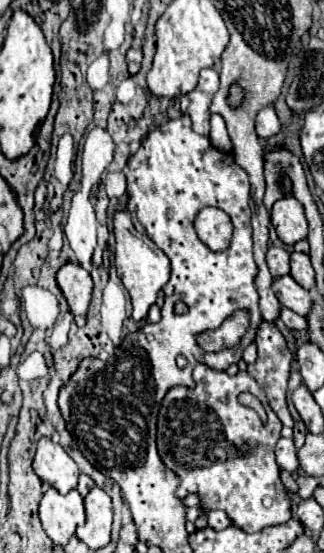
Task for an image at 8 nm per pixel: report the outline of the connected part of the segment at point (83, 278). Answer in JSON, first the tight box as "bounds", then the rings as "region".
{"bounds":[56,263,92,327],"region":[[[66,263],[58,275],[56,281],[68,301],[70,313],[74,315],[74,321],[78,327],[86,325],[86,311],[90,305],[92,295],[92,277],[88,271],[84,271],[76,263]]]}

